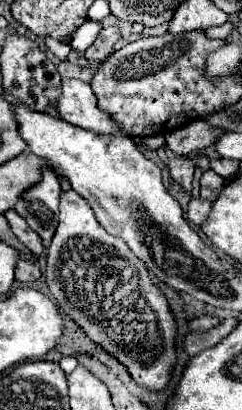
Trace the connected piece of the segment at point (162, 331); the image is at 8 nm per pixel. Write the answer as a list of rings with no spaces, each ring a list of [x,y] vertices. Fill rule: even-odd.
[[[75,190],[61,192],[59,202],[59,224],[53,236],[53,242],[47,252],[47,284],[51,296],[55,298],[57,306],[69,314],[83,332],[97,344],[101,344],[107,352],[111,352],[119,362],[123,362],[133,376],[133,380],[145,388],[161,390],[167,386],[171,378],[171,368],[175,366],[175,320],[171,316],[167,298],[163,292],[151,282],[147,266],[131,254],[129,246],[121,238],[115,238],[99,226],[91,206],[83,200]]]

